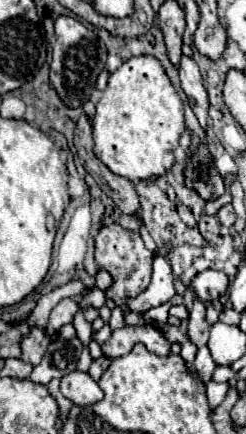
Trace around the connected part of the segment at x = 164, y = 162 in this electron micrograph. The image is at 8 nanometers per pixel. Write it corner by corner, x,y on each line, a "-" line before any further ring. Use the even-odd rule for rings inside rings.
137,56
123,62
123,66
109,76
107,88
103,92
103,98
97,102
97,112
91,124
95,154
113,174
119,174
129,180
149,180
153,176
161,176
173,166
173,150
177,148
179,138
185,130
183,102
177,96
159,60
155,60
153,56

